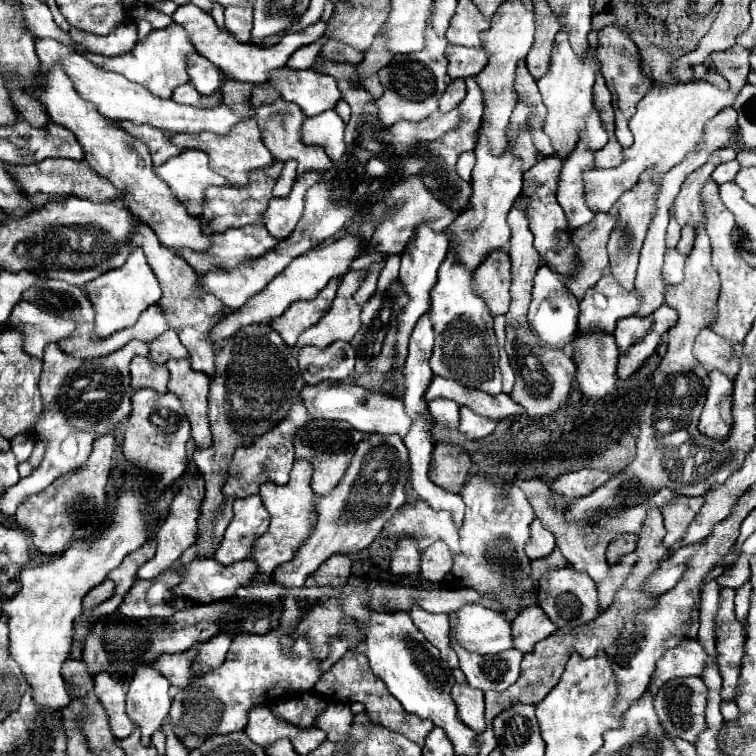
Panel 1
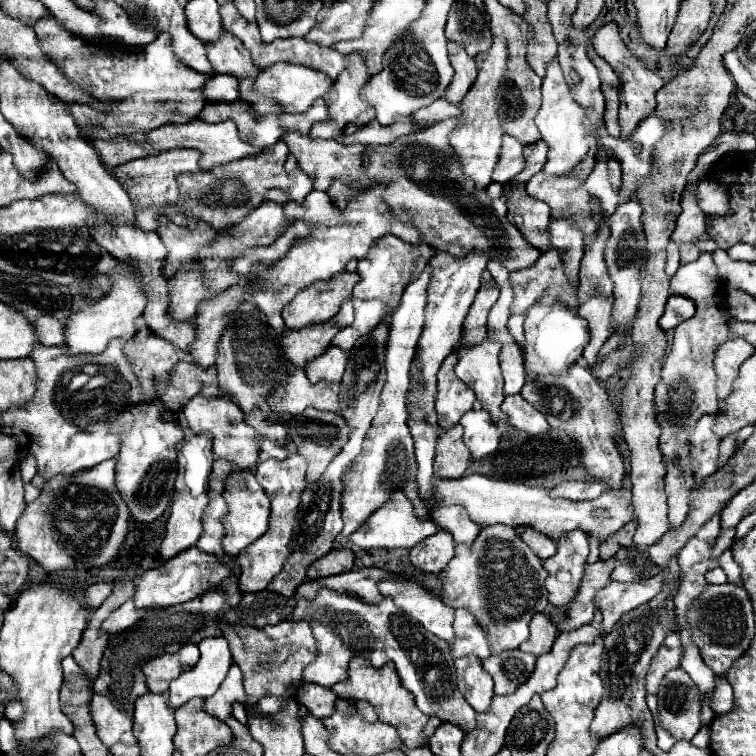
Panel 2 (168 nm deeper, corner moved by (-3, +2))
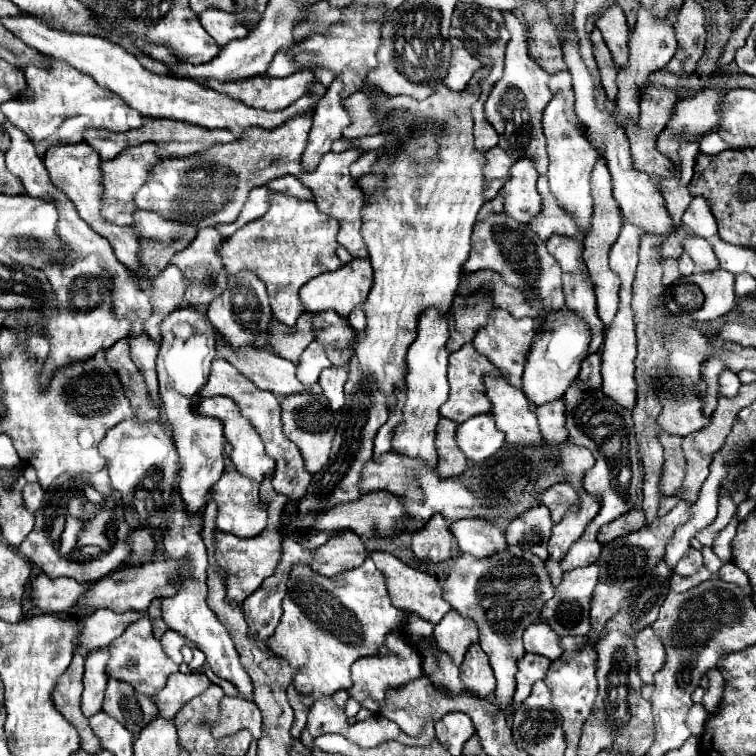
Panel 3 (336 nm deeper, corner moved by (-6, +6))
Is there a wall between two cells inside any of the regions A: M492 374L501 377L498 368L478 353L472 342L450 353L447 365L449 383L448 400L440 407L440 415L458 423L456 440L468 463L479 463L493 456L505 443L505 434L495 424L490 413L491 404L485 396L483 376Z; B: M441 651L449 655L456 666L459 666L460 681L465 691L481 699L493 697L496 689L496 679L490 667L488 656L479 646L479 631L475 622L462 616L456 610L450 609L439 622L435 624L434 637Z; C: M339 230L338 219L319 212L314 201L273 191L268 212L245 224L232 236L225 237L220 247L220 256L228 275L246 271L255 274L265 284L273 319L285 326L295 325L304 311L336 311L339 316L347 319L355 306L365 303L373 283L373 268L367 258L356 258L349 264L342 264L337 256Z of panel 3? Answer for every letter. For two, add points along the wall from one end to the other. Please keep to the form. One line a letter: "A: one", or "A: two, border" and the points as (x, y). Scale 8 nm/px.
A: two, border (488, 413), (476, 413), (459, 425)
B: two, border (478, 643), (473, 643), (465, 651), (459, 666)
C: two, border (342, 265), (312, 277), (299, 288), (299, 302), (305, 310)

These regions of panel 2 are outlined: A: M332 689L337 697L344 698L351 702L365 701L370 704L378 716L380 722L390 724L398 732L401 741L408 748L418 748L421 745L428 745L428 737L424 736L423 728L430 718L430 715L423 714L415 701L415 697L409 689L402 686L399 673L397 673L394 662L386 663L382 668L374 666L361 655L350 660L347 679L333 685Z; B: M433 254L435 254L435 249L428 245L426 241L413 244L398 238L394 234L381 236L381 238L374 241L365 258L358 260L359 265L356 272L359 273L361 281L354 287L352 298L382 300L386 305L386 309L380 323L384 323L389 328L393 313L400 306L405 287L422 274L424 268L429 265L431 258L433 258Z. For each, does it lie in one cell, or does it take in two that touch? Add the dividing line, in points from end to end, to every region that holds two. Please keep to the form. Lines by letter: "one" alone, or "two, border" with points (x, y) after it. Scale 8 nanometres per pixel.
A: one
B: one

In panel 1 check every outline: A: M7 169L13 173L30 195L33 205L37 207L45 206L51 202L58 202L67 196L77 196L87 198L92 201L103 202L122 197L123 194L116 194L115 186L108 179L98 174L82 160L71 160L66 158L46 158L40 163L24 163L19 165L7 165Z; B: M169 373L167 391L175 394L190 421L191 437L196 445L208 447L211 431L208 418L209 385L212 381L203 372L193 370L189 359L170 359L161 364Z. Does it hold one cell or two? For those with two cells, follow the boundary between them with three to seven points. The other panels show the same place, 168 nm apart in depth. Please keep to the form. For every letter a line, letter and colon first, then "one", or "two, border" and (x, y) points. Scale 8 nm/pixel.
A: one
B: one

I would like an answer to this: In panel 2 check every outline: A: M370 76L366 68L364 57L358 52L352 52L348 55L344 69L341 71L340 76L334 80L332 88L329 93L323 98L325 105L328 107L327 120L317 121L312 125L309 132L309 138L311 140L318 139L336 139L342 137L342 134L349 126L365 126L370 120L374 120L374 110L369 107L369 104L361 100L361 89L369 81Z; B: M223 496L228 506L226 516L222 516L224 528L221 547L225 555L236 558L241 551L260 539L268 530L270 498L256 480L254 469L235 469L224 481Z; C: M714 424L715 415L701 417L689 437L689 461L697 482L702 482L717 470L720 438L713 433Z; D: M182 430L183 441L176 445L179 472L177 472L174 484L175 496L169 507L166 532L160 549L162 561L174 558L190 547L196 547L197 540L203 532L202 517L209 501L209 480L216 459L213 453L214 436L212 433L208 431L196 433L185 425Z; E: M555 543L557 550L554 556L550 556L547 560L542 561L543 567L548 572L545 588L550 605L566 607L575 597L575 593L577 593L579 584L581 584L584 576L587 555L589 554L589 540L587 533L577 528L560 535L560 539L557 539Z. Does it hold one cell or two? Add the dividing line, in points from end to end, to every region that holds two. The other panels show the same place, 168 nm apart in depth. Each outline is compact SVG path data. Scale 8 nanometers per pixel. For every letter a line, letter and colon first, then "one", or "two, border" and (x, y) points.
A: one
B: one
C: one
D: one
E: one

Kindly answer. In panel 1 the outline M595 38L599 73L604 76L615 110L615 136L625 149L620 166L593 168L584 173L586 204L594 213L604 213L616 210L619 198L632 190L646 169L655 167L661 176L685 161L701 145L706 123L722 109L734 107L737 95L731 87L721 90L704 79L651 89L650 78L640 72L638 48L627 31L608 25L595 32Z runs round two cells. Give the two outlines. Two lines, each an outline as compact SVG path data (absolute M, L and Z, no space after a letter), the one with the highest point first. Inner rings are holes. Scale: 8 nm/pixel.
M608 25L595 32L597 43L596 55L600 62L600 71L612 97L615 110L615 136L622 147L629 148L633 143L633 134L629 122L636 113L638 101L651 89L650 78L643 77L639 67L638 48L628 37L628 33L619 26Z
M696 80L691 82L671 85L669 88L650 89L636 105L636 113L629 122L629 130L633 134L633 143L624 150L624 160L620 166L609 169L588 169L585 170L585 202L591 207L594 213L604 213L616 210L617 201L627 190L632 190L638 183L639 176L646 169L655 167L658 176L669 172L680 162L685 161L702 143L706 123L718 115L722 109L734 107L736 93L731 87L721 90L708 82L708 80Z

